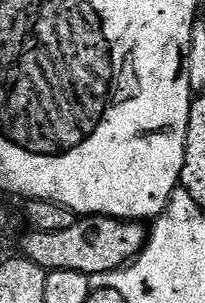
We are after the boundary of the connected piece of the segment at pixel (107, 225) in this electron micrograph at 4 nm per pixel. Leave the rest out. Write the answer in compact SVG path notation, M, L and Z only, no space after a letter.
M85 216L66 230L25 231L20 248L23 259L42 266L47 273L78 270L78 274L97 276L117 272L140 255L148 244L149 229L139 220L119 220L113 216Z

